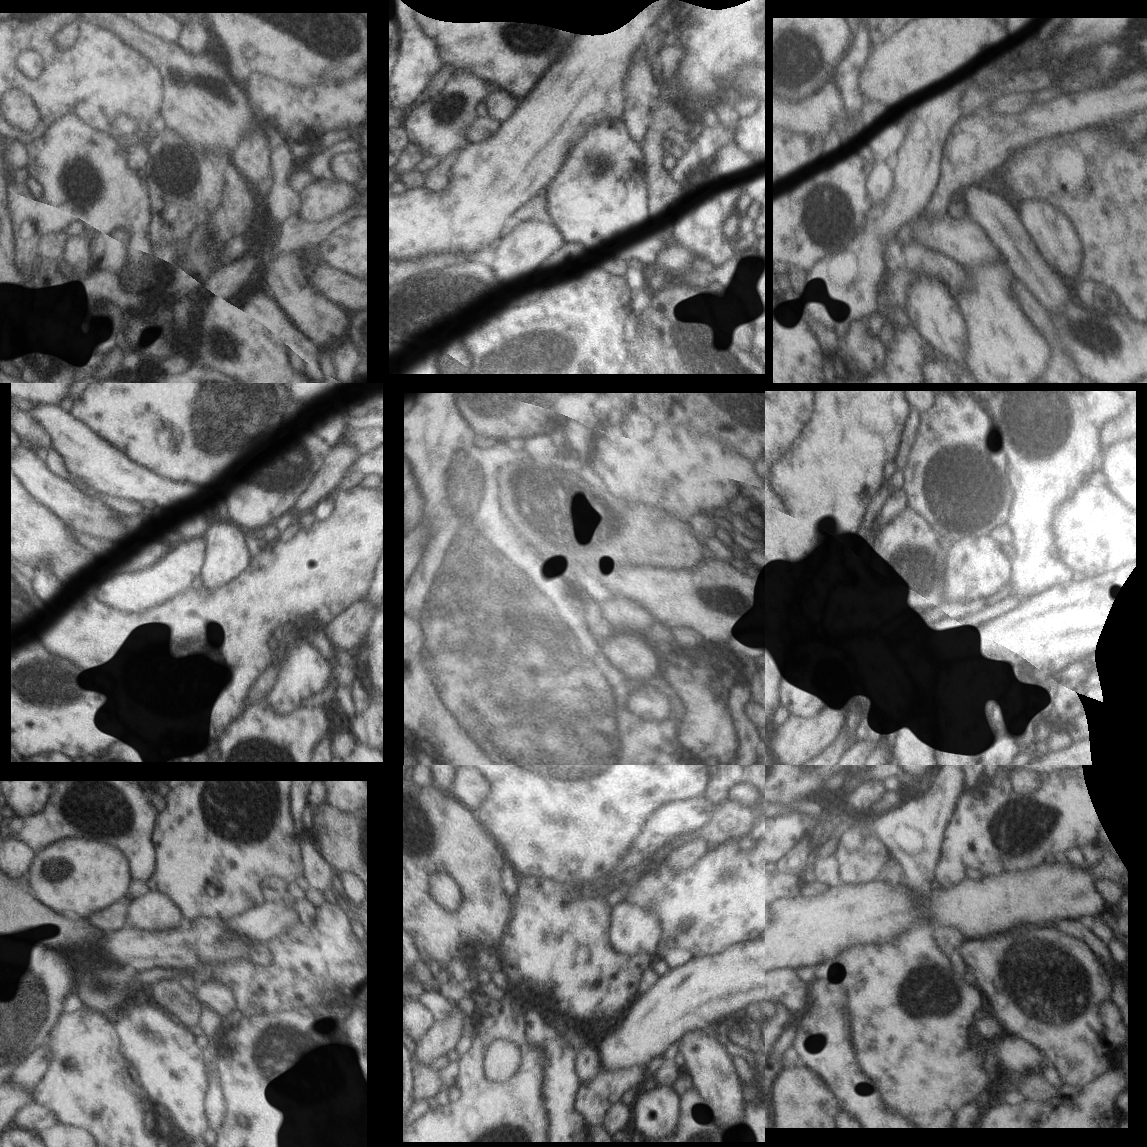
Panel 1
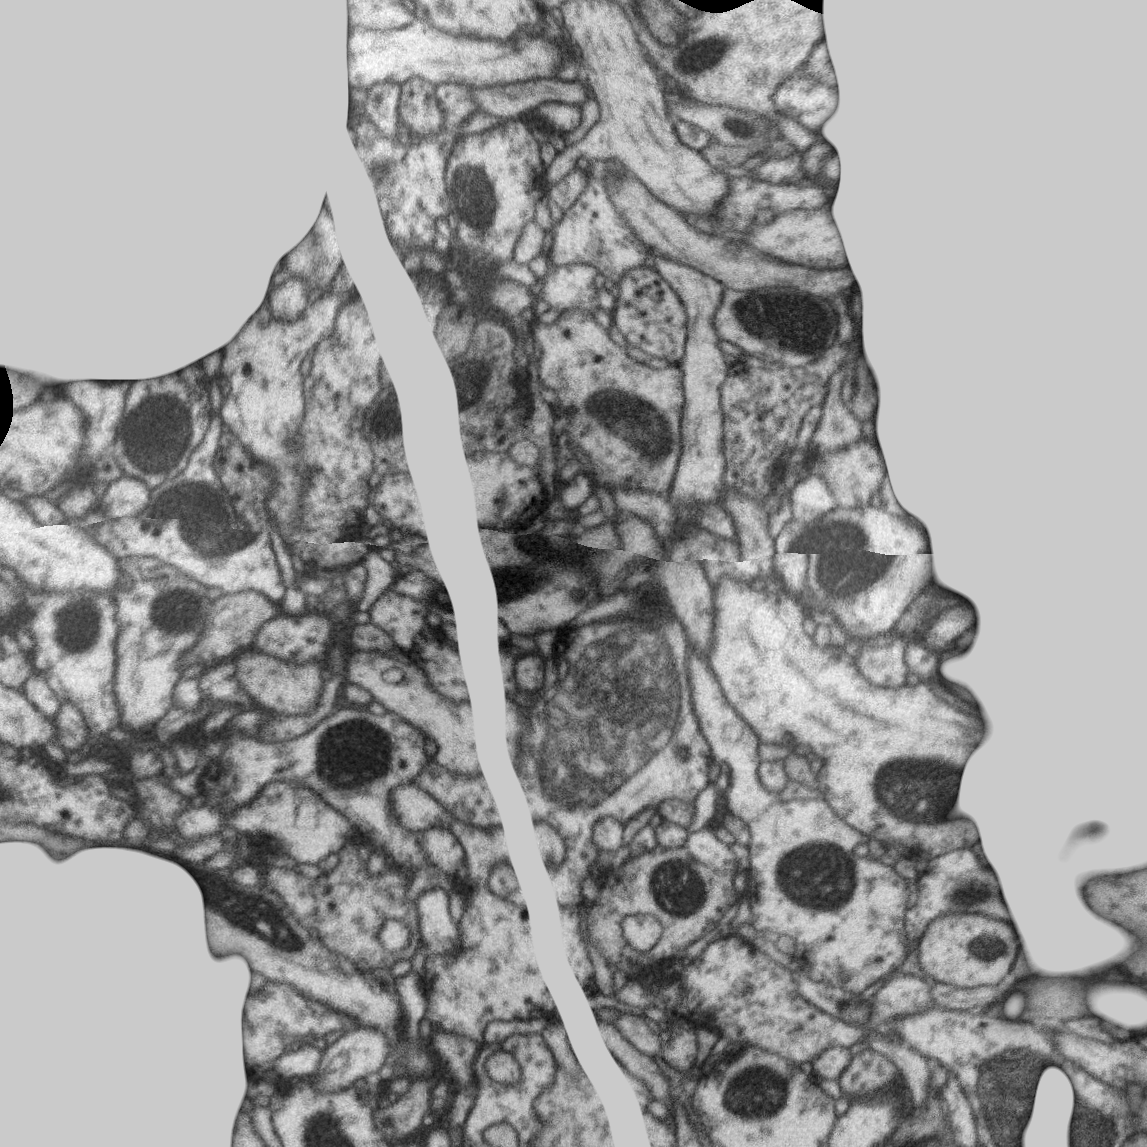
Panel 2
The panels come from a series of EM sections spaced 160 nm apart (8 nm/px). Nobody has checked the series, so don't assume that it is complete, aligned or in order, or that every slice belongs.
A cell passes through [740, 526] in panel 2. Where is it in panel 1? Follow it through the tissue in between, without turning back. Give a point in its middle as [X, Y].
[340, 458]

